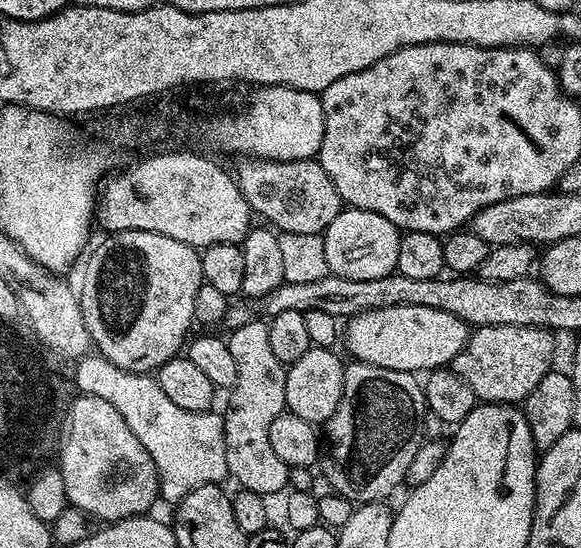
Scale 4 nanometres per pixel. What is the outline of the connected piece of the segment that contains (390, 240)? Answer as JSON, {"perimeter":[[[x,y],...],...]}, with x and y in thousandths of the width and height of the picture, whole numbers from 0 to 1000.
{"perimeter":[[[592,378],[552,427],[566,500],[594,509],[656,509],[683,493],[690,422],[670,400],[642,385]]]}

